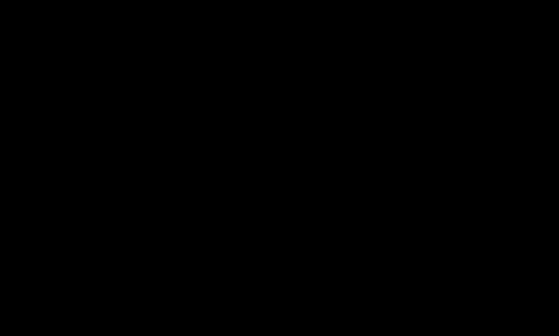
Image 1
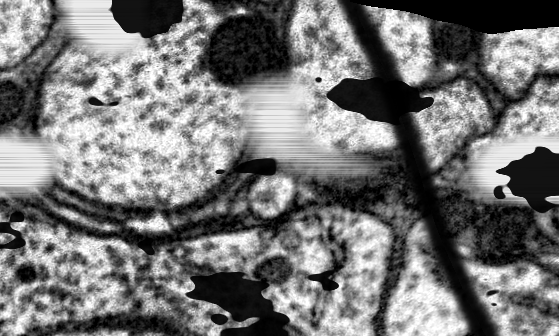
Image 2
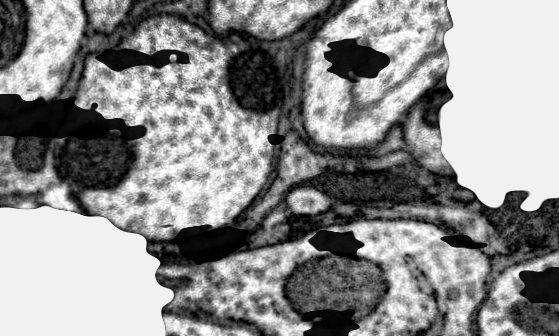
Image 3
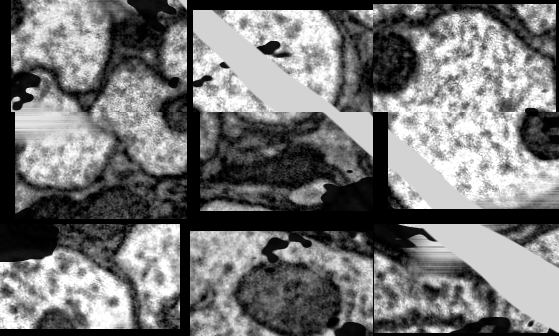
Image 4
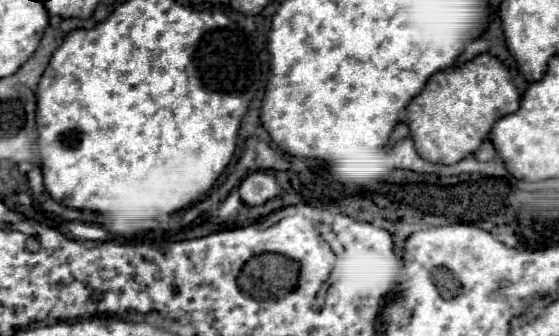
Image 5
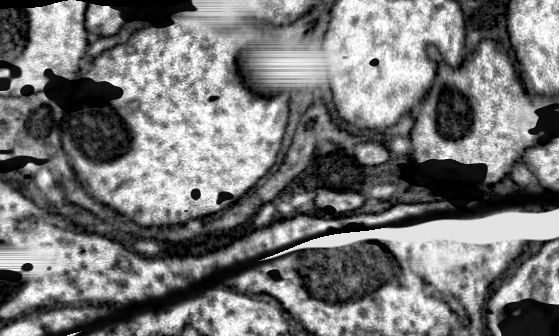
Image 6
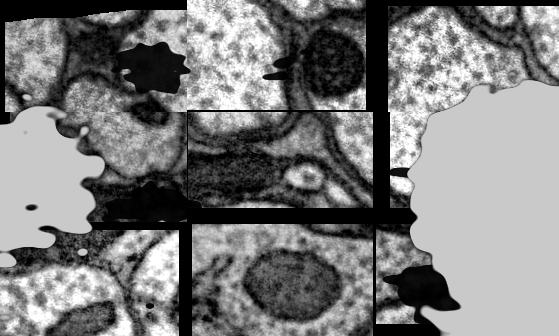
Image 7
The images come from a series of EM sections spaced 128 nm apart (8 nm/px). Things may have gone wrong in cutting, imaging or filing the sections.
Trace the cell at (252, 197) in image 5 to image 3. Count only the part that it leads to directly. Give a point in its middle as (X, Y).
(304, 201)

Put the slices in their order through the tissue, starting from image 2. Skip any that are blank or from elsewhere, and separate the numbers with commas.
2, 5, 7, 3, 4, 6

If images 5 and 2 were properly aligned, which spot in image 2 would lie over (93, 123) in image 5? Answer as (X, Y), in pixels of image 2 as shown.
(96, 115)

